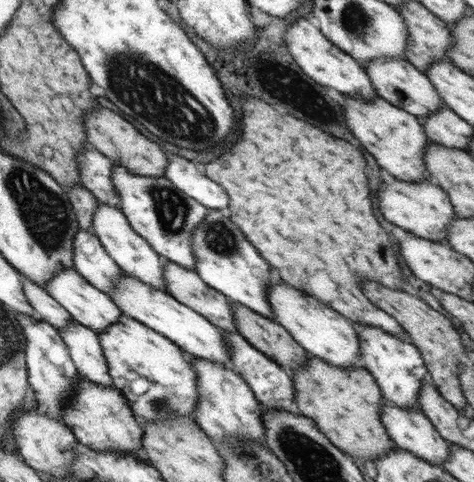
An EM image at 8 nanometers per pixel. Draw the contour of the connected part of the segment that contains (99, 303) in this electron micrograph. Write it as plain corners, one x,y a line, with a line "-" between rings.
61,268
43,288
56,302
59,302
80,324
91,328
96,334
106,330
122,318
123,312
110,297
89,283
76,269

